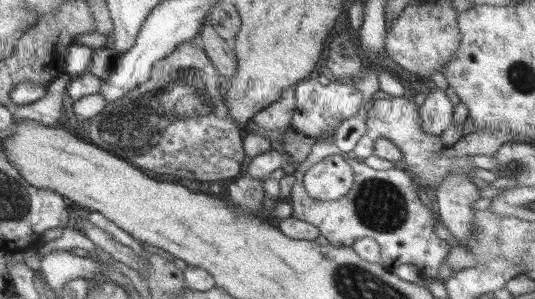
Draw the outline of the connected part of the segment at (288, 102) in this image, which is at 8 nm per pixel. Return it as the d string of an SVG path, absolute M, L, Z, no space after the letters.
M296 87L283 89L282 95L266 109L254 115L252 126L261 132L268 129L286 130L291 125L292 115L297 108Z

